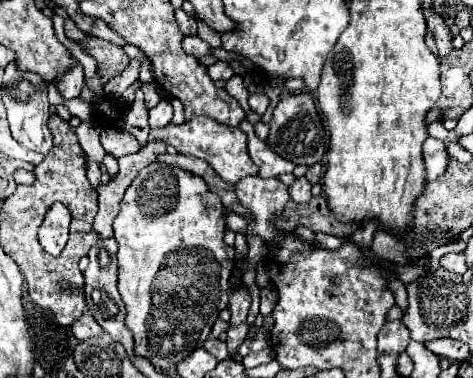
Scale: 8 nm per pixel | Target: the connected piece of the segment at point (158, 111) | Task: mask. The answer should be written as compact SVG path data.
M160 100L154 110L150 110L150 128L164 128L172 120L172 106L168 100Z

